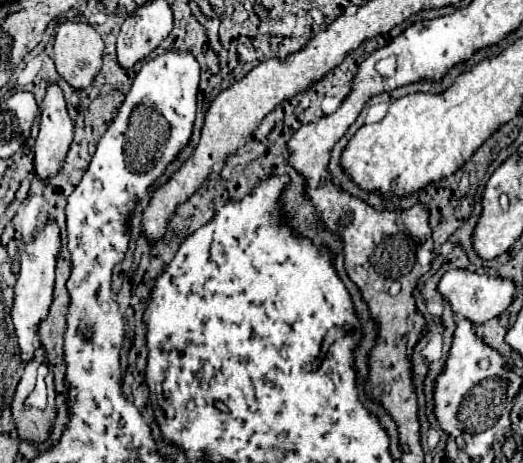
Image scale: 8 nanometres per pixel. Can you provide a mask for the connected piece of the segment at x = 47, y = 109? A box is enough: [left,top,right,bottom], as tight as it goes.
[35,84,73,170]

